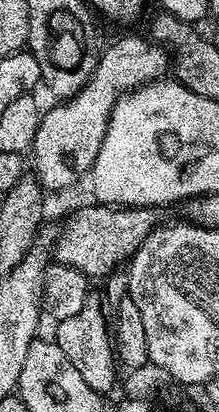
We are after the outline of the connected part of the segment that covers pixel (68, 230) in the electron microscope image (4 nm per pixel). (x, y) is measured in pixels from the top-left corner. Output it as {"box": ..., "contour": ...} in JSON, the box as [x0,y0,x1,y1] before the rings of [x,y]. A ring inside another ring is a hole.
{"box":[51,205,159,277],"contour":[[[92,205],[81,207],[65,223],[65,232],[57,244],[52,244],[51,255],[56,262],[79,269],[86,277],[108,277],[129,260],[145,239],[159,225],[157,207],[122,207],[120,205]]]}

